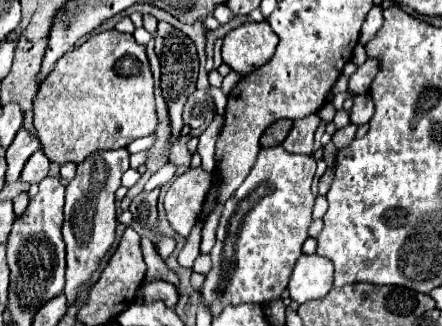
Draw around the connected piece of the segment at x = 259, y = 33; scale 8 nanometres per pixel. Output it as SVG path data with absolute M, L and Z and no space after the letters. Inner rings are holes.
M246 22L226 34L222 58L240 76L246 76L274 56L276 44L278 36L268 22Z

